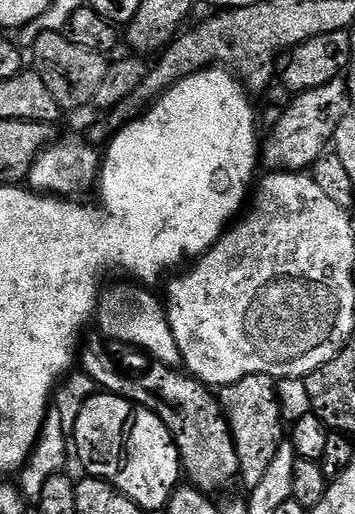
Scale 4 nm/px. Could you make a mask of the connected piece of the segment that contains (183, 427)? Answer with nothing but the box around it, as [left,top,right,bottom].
[79,332,240,495]

